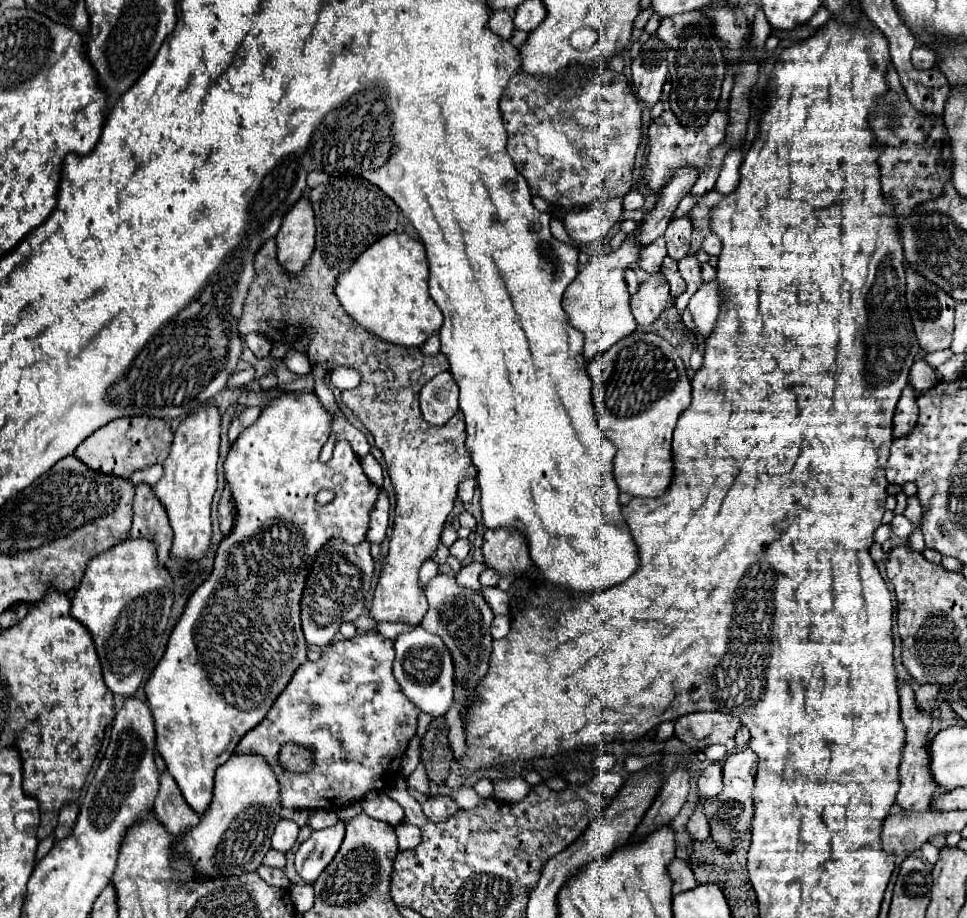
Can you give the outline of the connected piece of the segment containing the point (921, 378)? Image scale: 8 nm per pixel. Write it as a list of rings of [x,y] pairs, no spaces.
[[[917,360],[917,362],[911,366],[909,382],[911,382],[911,386],[917,390],[917,396],[919,396],[923,390],[929,390],[931,386],[935,386],[937,376],[935,376],[935,370],[933,370],[927,362]]]

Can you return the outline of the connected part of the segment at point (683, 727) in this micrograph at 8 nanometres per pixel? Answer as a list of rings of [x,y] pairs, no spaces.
[[[695,712],[677,718],[675,736],[687,746],[705,750],[711,744],[723,744],[729,752],[735,750],[735,732],[739,724],[723,712]]]

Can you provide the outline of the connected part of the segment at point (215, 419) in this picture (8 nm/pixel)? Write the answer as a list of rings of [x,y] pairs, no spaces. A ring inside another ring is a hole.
[[[205,404],[197,412],[189,414],[175,430],[175,440],[165,466],[165,476],[153,486],[157,498],[163,502],[169,524],[173,528],[173,550],[171,556],[199,560],[209,548],[211,540],[211,500],[217,490],[217,458],[221,442],[221,416],[223,412]]]

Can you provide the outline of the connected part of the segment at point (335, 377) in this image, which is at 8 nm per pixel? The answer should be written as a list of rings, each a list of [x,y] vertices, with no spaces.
[[[337,368],[331,372],[331,384],[339,390],[351,390],[351,388],[357,388],[359,382],[361,382],[361,376],[357,370],[353,368]]]

